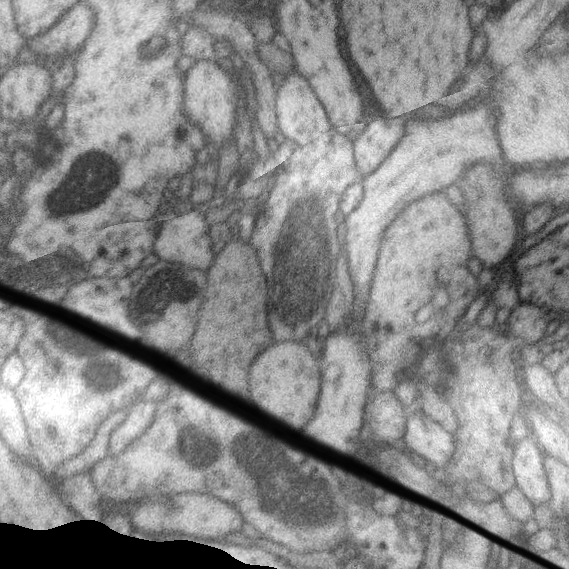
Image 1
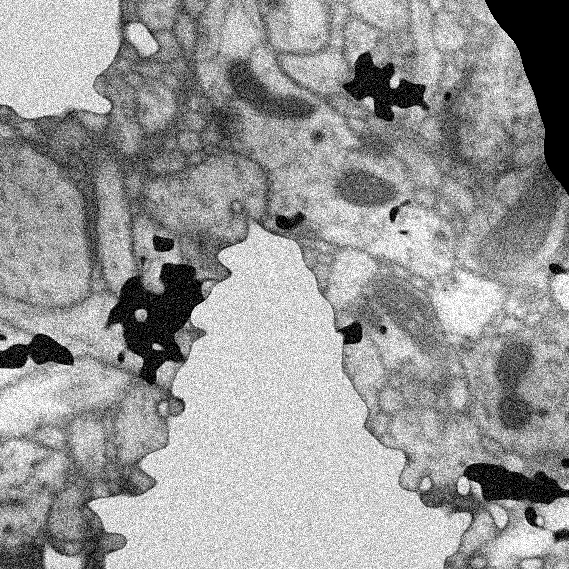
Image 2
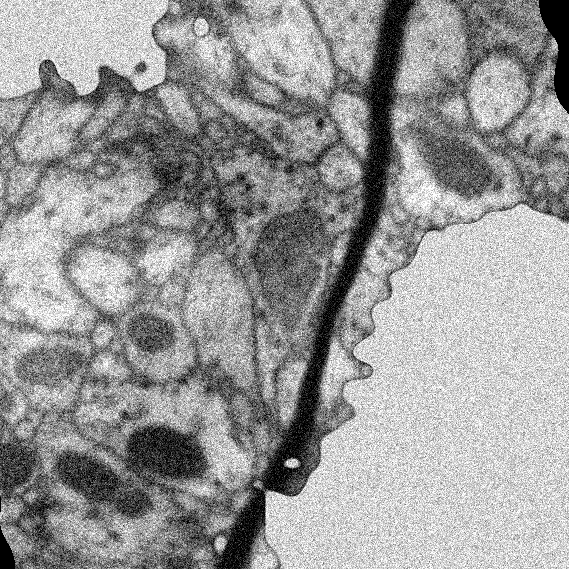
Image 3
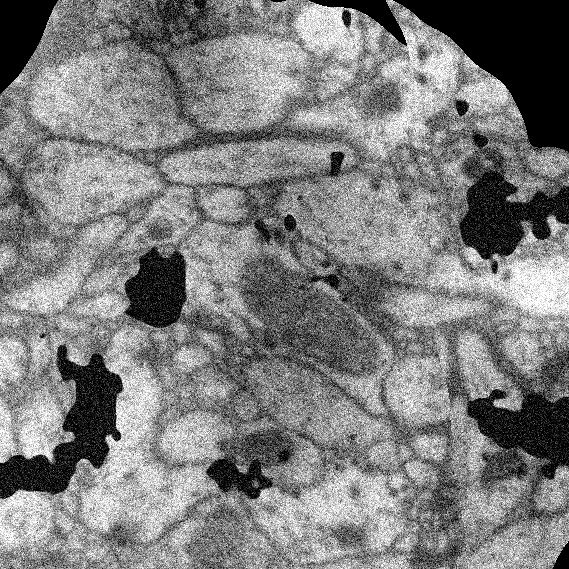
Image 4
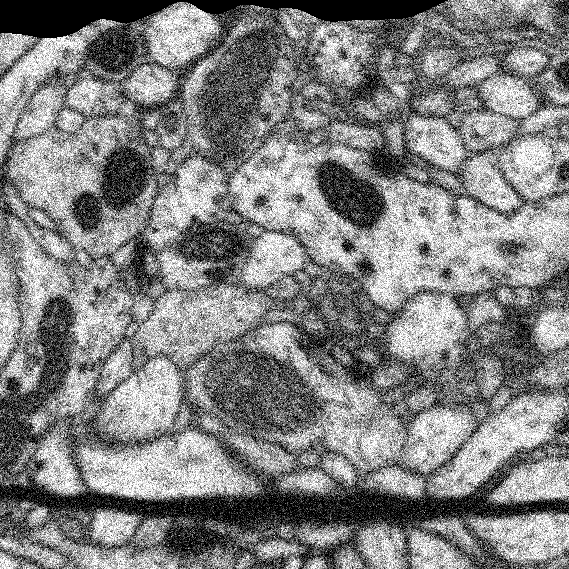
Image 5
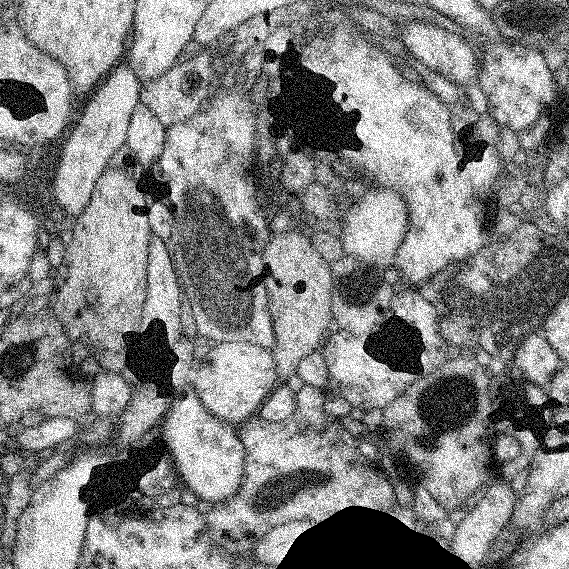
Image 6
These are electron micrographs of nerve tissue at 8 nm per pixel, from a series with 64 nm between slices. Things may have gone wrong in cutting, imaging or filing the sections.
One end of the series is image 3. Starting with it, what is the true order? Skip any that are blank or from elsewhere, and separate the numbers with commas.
3, 4, 6, 1, 5, 2

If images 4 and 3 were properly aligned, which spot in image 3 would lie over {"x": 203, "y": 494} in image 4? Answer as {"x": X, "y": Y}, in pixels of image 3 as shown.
{"x": 72, "y": 331}

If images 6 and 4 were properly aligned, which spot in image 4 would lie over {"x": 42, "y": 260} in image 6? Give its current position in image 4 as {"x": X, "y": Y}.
{"x": 419, "y": 157}

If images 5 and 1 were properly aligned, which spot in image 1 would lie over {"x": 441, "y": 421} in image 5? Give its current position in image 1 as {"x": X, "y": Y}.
{"x": 294, "y": 111}

